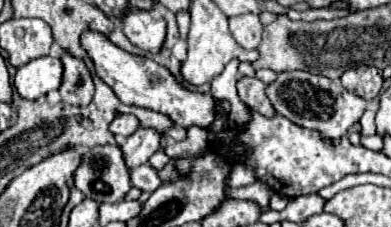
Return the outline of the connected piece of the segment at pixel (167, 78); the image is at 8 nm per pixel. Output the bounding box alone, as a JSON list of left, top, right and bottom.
[82,31,216,127]

